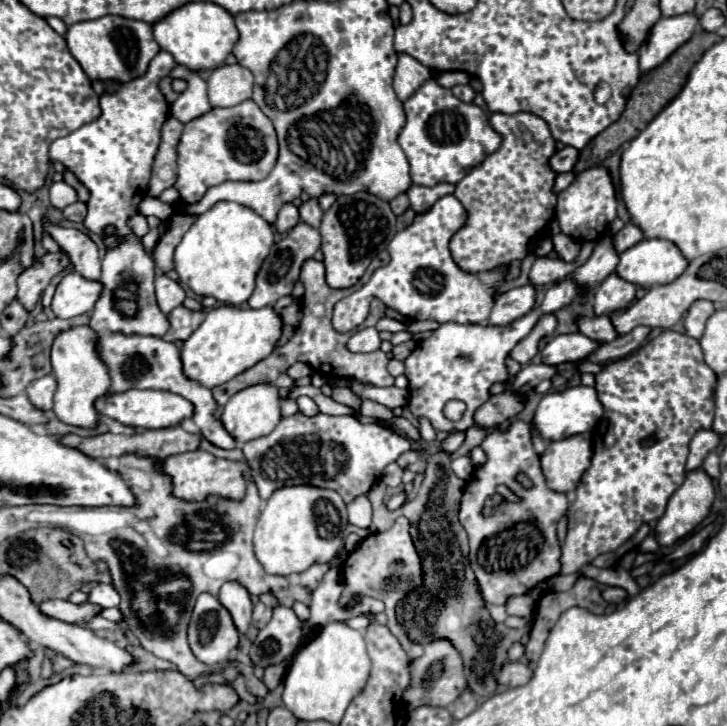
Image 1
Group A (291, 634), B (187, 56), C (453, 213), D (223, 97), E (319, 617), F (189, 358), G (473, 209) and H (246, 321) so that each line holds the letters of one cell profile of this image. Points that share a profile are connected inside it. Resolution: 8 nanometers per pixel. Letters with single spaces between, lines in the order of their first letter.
A
B
C
D
E
F H
G

